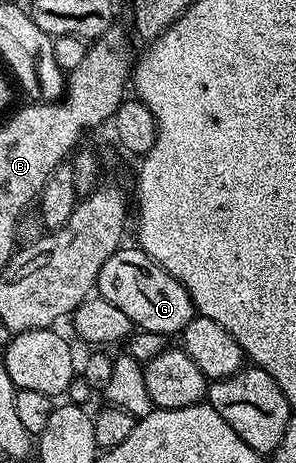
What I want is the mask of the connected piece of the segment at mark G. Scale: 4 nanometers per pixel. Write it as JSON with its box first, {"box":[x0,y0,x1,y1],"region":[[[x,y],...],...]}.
{"box":[97,248,196,336],"region":[[[120,248],[108,256],[108,260],[104,260],[104,268],[100,268],[98,273],[97,297],[120,308],[120,312],[124,312],[124,316],[128,316],[128,320],[132,320],[138,330],[167,336],[181,335],[182,329],[196,316],[194,302],[188,296],[184,284],[157,266],[141,248],[126,249]]]}

